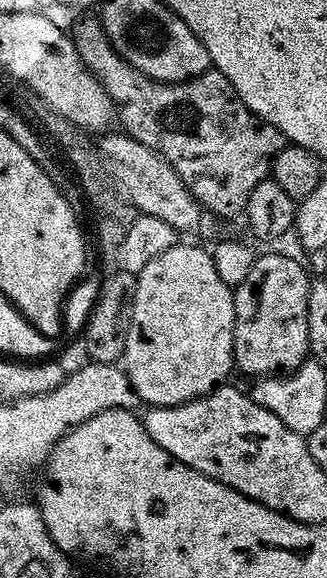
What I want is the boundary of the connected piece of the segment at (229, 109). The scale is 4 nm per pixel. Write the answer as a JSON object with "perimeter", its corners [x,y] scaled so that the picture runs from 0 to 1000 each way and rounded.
{"perimeter":[[[297,31],[239,33],[220,50],[217,67],[242,100],[346,171],[352,201],[364,215],[370,208],[367,220],[382,234],[486,265],[535,294],[535,301],[547,301],[560,322],[572,322],[578,334],[612,349],[627,365],[648,367],[667,377],[734,375],[755,356],[755,343],[768,343],[768,329],[780,329],[780,322],[792,322],[792,315],[804,315],[832,299],[835,277],[878,247],[872,234],[841,218],[789,204],[752,183],[743,170],[719,163],[719,149],[694,142],[679,125],[642,121],[544,145],[502,145],[450,135],[450,128],[413,121],[413,114],[401,114],[355,90]]]}

